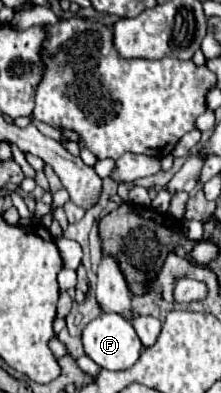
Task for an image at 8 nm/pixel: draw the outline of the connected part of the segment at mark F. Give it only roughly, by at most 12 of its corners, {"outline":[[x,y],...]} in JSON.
{"outline":[[101,313],[83,329],[103,369],[135,365],[143,345],[129,321]]}

